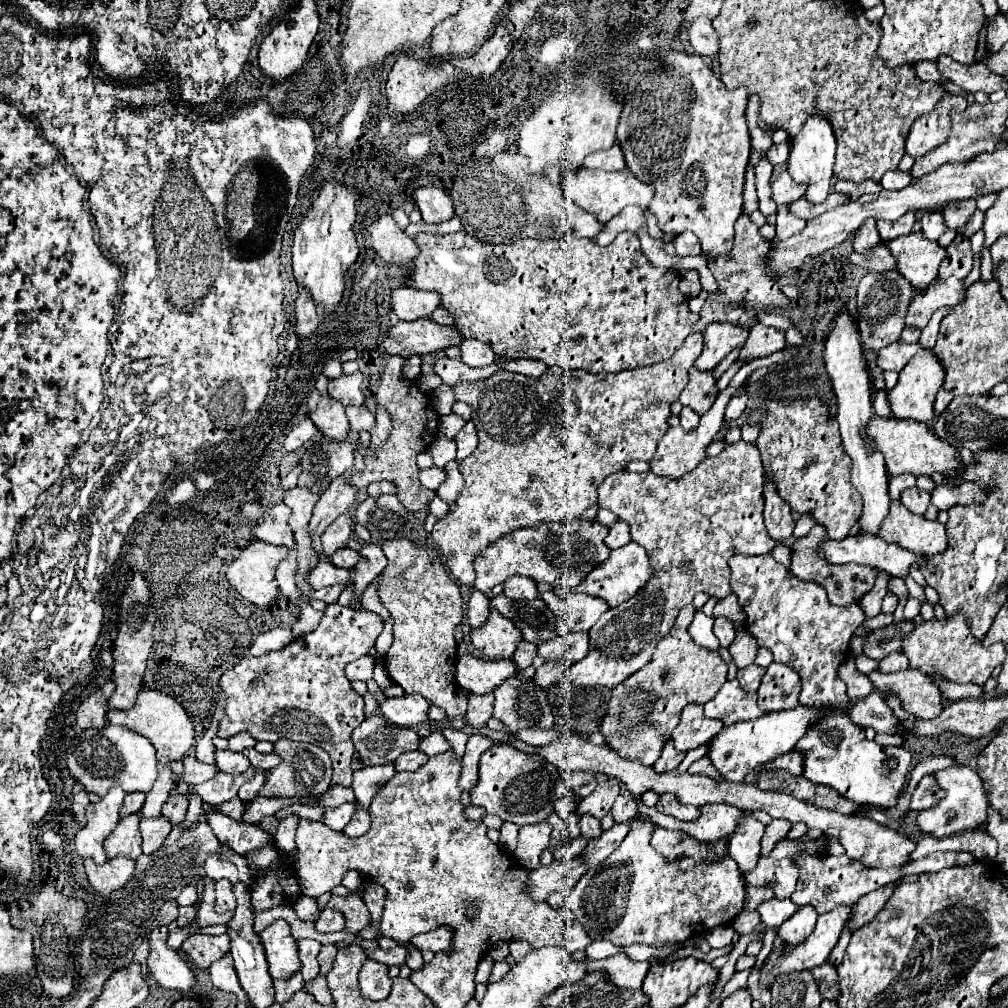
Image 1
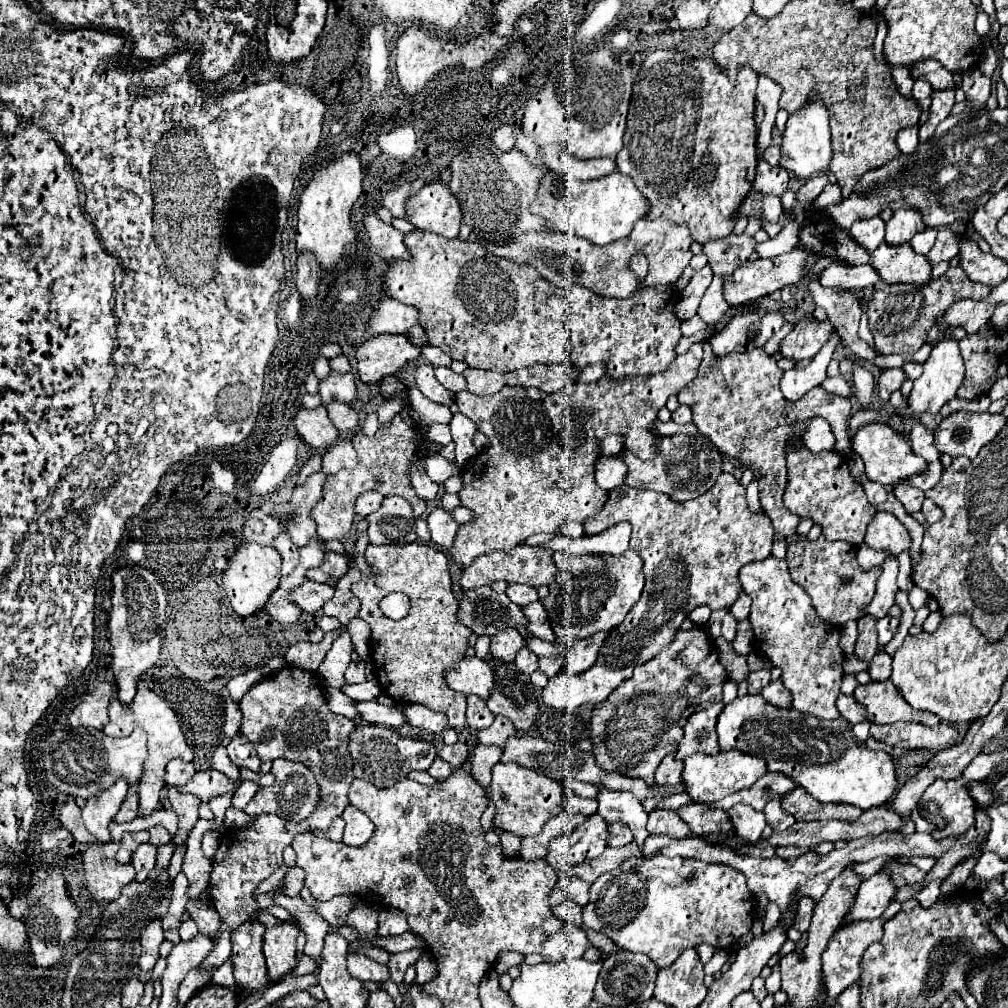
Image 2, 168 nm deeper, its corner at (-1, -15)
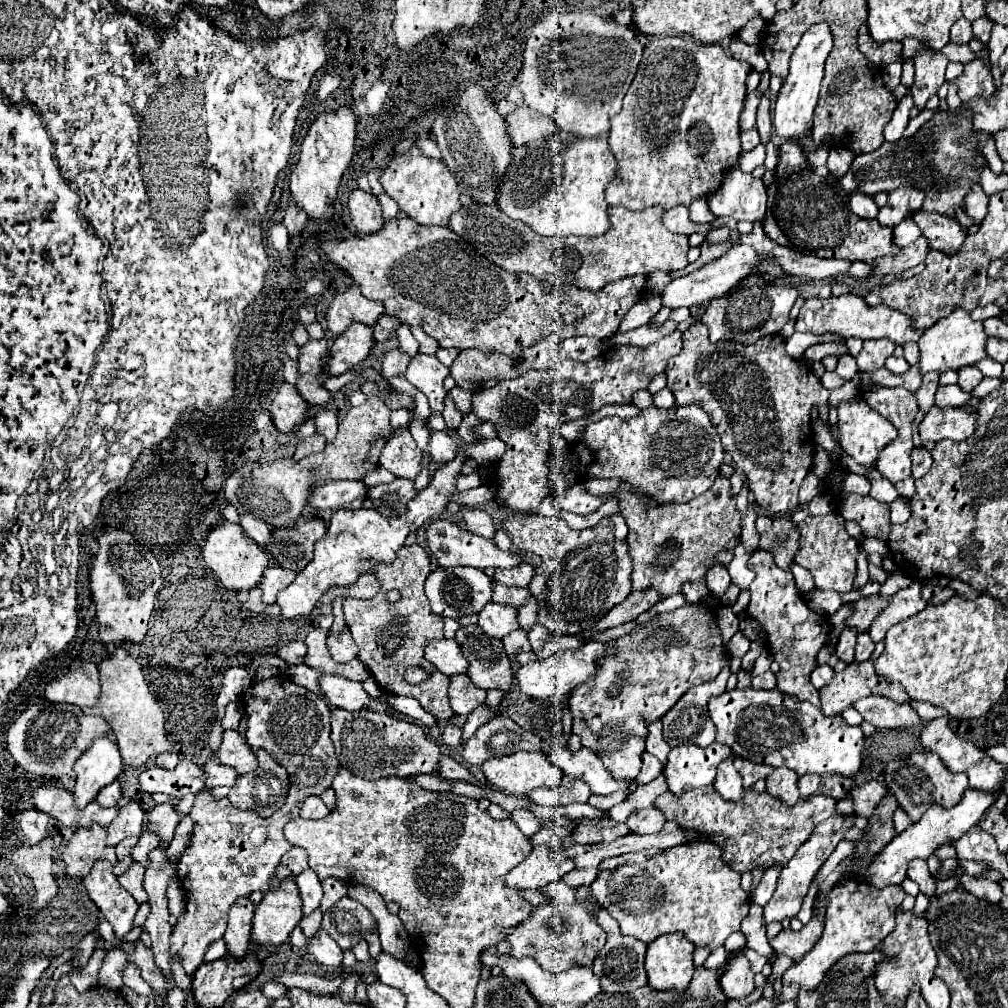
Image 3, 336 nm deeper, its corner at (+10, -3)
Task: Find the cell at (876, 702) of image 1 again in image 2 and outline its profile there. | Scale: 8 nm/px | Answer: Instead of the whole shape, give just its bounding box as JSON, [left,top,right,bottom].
[837,695,867,723]

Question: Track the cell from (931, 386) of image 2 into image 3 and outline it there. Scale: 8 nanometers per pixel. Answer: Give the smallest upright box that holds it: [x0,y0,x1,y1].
[916,309,988,375]

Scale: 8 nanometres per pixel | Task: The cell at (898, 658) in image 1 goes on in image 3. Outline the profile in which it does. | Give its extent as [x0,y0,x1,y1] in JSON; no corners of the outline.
[856,631,874,661]

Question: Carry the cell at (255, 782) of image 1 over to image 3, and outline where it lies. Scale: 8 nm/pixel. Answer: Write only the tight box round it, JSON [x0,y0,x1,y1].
[202,761,238,787]

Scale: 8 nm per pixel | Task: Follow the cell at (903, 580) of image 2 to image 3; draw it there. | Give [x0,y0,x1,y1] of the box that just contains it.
[890,497,912,525]

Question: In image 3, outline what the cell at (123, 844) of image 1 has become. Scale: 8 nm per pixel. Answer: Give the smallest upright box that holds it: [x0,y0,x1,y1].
[106,801,144,847]

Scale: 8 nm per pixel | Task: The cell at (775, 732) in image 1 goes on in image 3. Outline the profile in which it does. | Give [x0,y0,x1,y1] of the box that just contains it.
[664,743,734,795]

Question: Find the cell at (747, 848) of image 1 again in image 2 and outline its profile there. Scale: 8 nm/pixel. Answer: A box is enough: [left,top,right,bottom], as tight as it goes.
[729,803,767,843]

